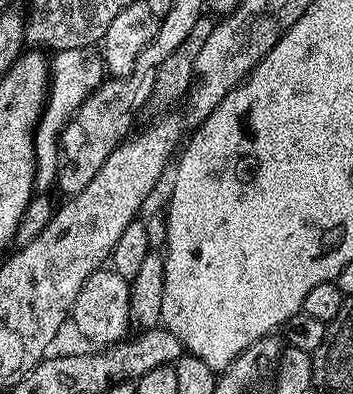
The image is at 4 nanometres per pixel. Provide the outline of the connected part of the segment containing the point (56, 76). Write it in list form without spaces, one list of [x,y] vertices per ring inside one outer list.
[[[81,47],[57,52],[50,69],[50,90],[42,118],[34,128],[34,185],[37,190],[50,191],[58,178],[60,140],[63,129],[73,115],[78,114],[82,102],[104,81],[104,64],[97,50]]]

